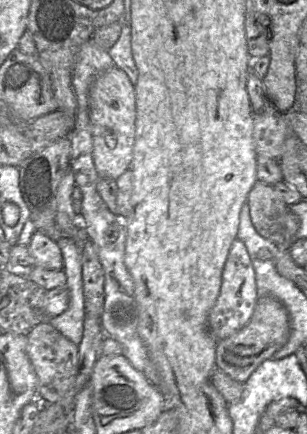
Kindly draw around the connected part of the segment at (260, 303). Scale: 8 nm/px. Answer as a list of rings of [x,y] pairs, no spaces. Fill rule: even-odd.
[[[259,297],[249,322],[235,334],[217,342],[216,369],[244,383],[262,362],[273,359],[274,353],[289,340],[290,332],[289,315],[285,306],[273,297]]]

